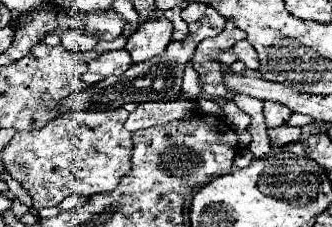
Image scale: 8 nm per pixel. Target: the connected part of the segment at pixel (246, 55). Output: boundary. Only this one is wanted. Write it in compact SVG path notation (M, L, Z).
M241 41L241 43L237 43L237 47L233 47L233 53L239 57L239 61L243 61L249 69L259 69L259 57L257 59L253 59L253 47L249 45L249 41Z

